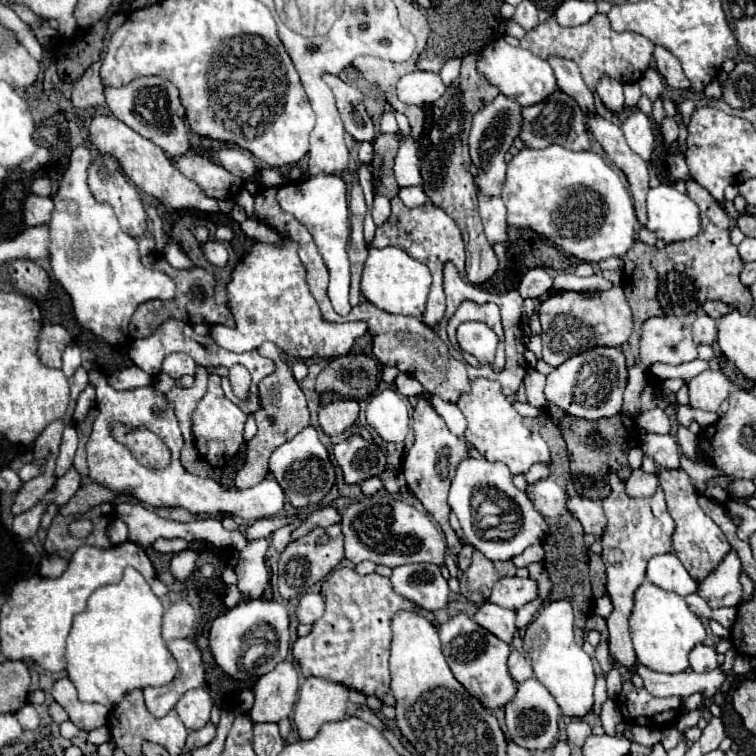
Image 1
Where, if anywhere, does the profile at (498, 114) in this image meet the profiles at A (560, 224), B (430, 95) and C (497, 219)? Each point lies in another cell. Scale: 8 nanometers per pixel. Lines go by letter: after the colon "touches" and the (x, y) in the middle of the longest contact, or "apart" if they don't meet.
A: touches (503, 180)
B: apart
C: touches (488, 196)

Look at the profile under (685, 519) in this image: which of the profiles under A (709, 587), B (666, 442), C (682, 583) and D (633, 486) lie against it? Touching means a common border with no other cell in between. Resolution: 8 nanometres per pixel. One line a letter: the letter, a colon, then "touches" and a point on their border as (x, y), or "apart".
A: touches (715, 568)
B: touches (668, 469)
C: touches (684, 567)
D: touches (657, 479)

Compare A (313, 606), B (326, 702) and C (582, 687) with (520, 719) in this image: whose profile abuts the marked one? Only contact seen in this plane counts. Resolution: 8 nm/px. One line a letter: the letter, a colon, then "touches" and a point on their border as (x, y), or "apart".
A: apart
B: apart
C: touches (551, 694)

